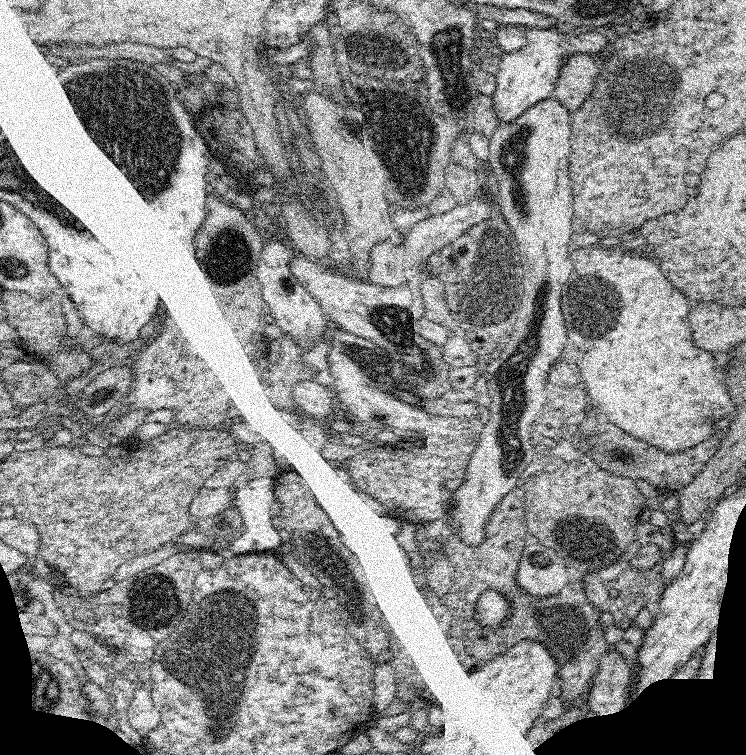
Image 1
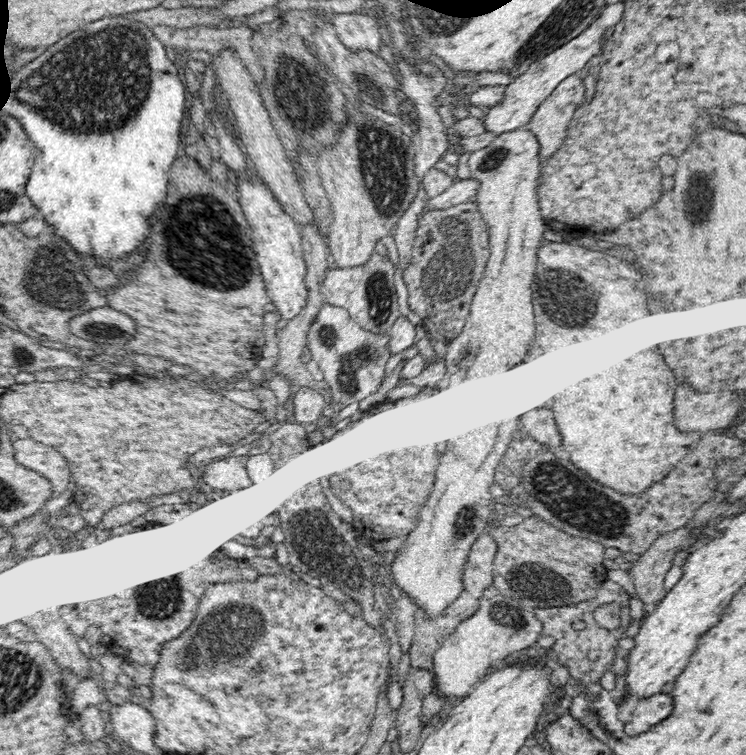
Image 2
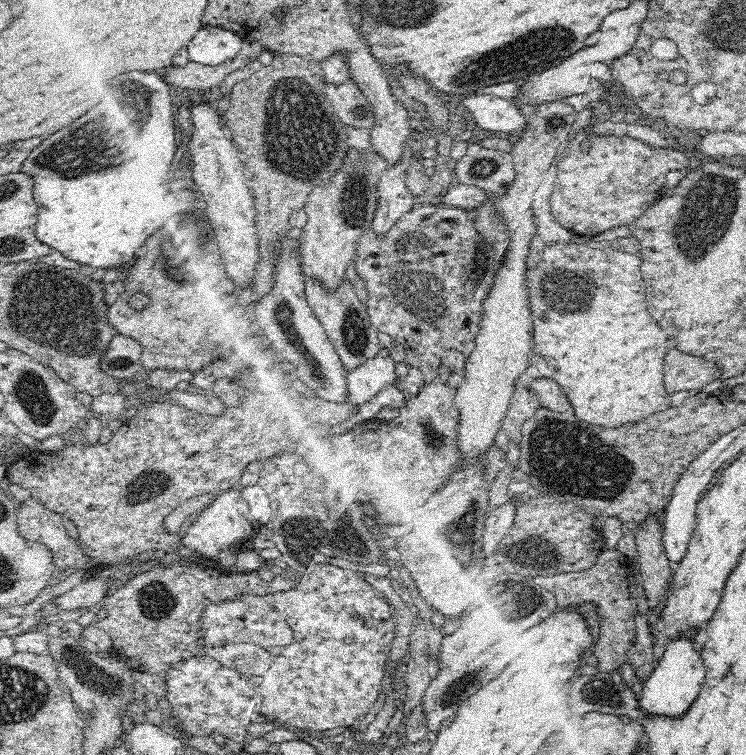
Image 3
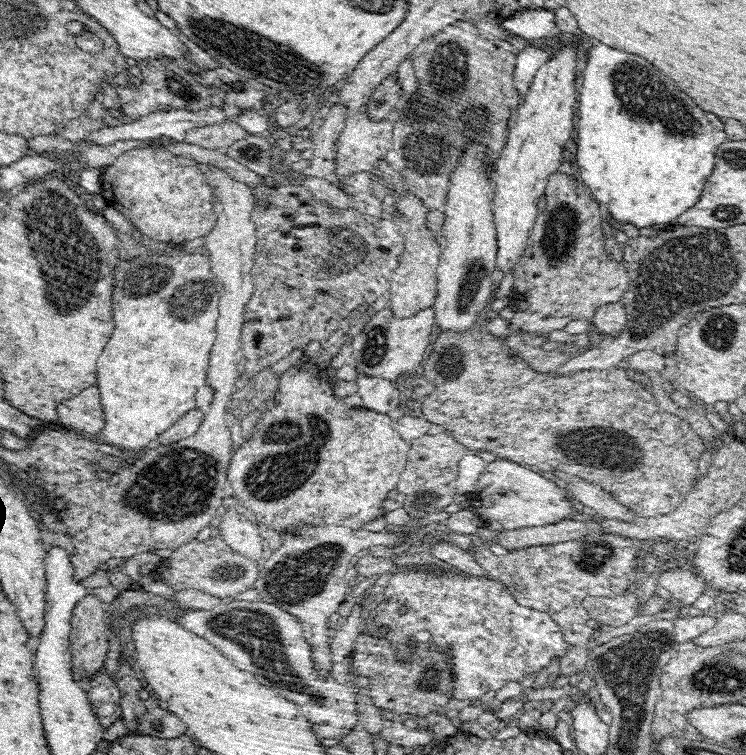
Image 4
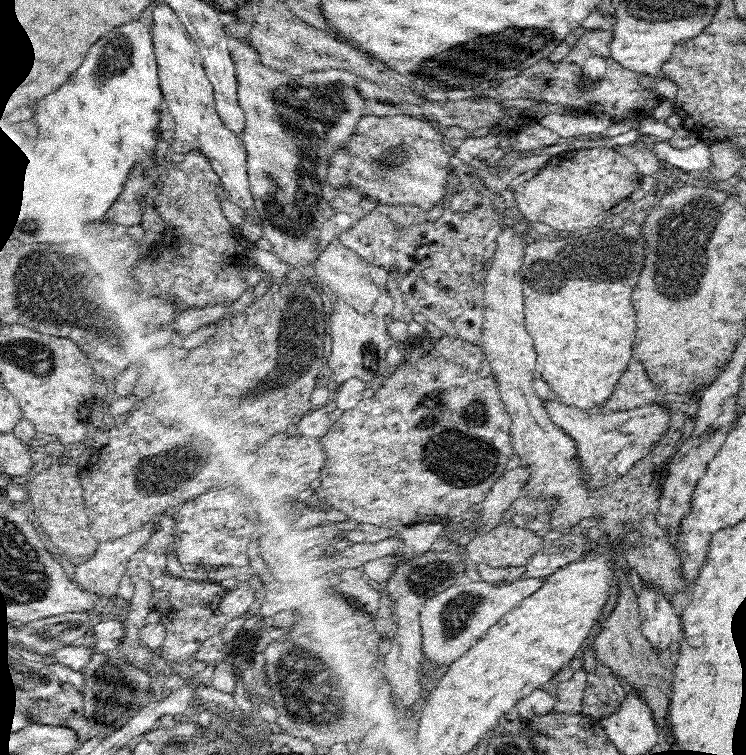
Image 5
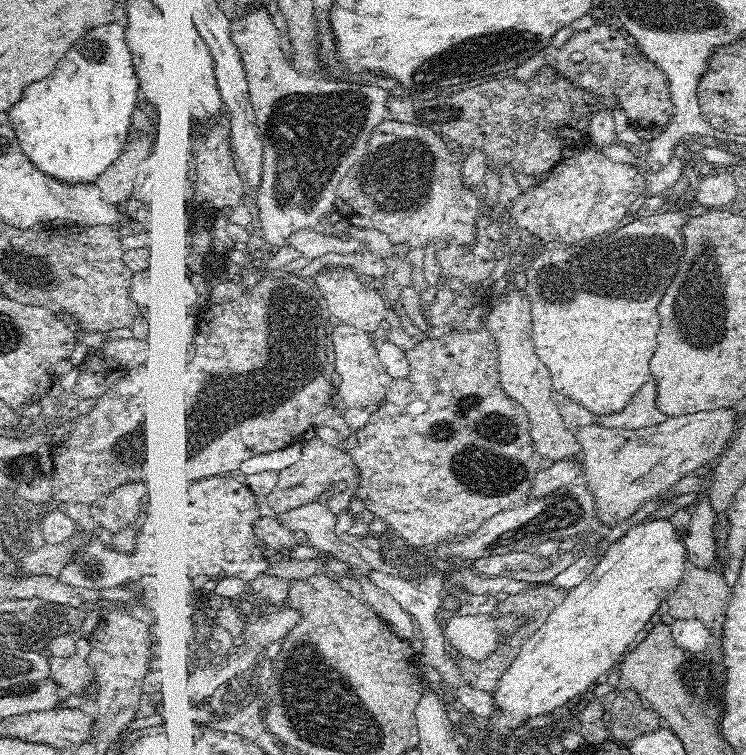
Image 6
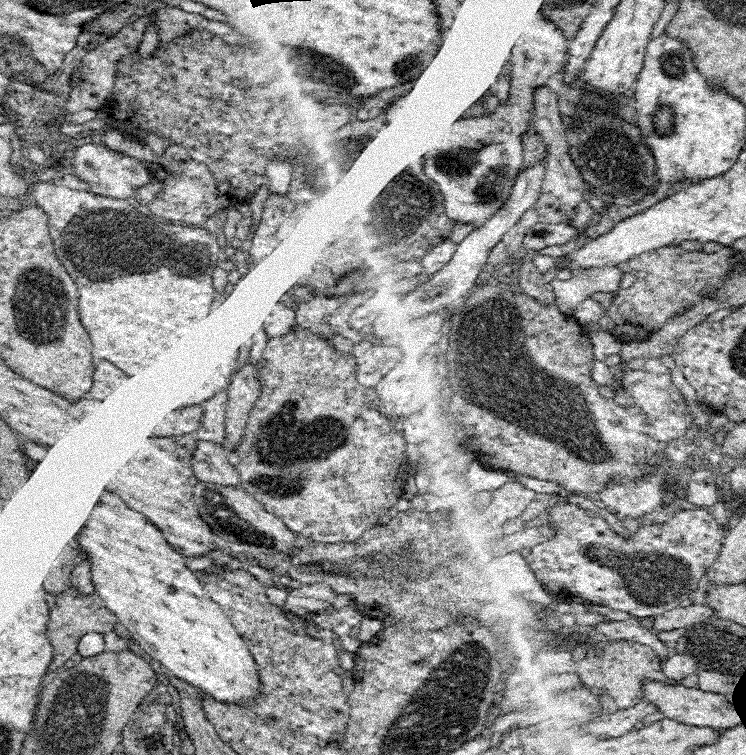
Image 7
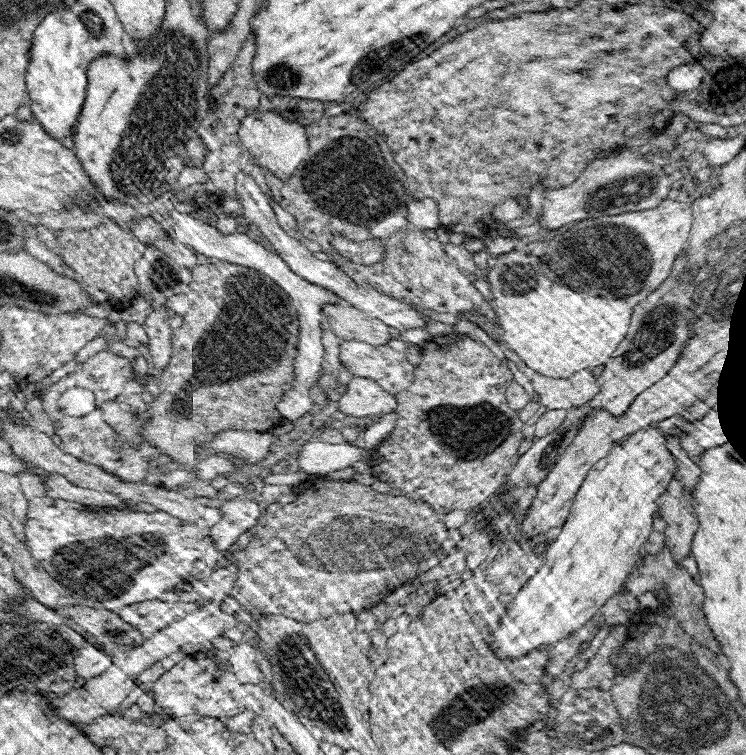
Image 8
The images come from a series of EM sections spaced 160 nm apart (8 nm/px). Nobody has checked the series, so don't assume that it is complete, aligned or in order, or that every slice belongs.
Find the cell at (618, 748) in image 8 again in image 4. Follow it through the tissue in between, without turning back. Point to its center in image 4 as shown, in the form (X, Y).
(70, 729)

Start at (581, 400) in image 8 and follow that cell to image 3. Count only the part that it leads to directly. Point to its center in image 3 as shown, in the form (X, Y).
(683, 373)

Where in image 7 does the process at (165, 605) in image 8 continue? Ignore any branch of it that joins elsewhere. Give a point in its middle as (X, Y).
(629, 629)

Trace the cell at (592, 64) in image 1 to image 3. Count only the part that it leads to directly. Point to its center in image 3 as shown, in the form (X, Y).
(549, 126)

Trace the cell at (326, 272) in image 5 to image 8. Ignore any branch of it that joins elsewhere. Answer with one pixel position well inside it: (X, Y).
(346, 320)

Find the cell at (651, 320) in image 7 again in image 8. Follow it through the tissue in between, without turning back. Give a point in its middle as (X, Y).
(106, 258)

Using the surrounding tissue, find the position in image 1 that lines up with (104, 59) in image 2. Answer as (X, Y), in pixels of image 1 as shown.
(121, 90)

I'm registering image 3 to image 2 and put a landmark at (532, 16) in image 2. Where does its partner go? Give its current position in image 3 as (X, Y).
(522, 27)

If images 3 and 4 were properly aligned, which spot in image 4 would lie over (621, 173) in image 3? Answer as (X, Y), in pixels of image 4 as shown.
(139, 186)

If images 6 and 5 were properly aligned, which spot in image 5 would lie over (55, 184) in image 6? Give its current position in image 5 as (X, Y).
(71, 177)

